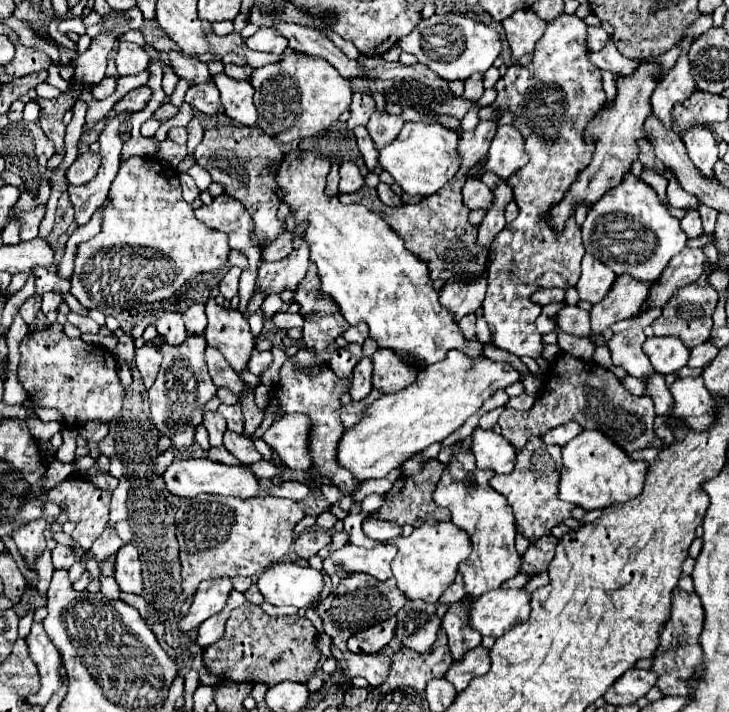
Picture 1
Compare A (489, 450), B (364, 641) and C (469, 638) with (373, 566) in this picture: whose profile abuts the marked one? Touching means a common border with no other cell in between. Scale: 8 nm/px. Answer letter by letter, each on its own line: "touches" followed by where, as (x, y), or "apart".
A: apart
B: apart
C: apart

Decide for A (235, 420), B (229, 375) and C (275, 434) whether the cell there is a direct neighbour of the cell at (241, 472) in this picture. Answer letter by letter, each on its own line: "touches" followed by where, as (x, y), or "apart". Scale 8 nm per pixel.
A: apart
B: apart
C: apart

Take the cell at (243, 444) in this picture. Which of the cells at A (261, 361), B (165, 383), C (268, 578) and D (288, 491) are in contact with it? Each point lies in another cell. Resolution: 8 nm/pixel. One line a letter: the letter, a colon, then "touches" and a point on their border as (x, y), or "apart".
A: apart
B: apart
C: apart
D: apart

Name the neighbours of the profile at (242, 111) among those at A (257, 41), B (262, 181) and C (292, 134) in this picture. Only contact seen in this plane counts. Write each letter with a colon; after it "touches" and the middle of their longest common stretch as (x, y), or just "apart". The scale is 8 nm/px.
A: apart
B: touches (246, 125)
C: touches (253, 100)

